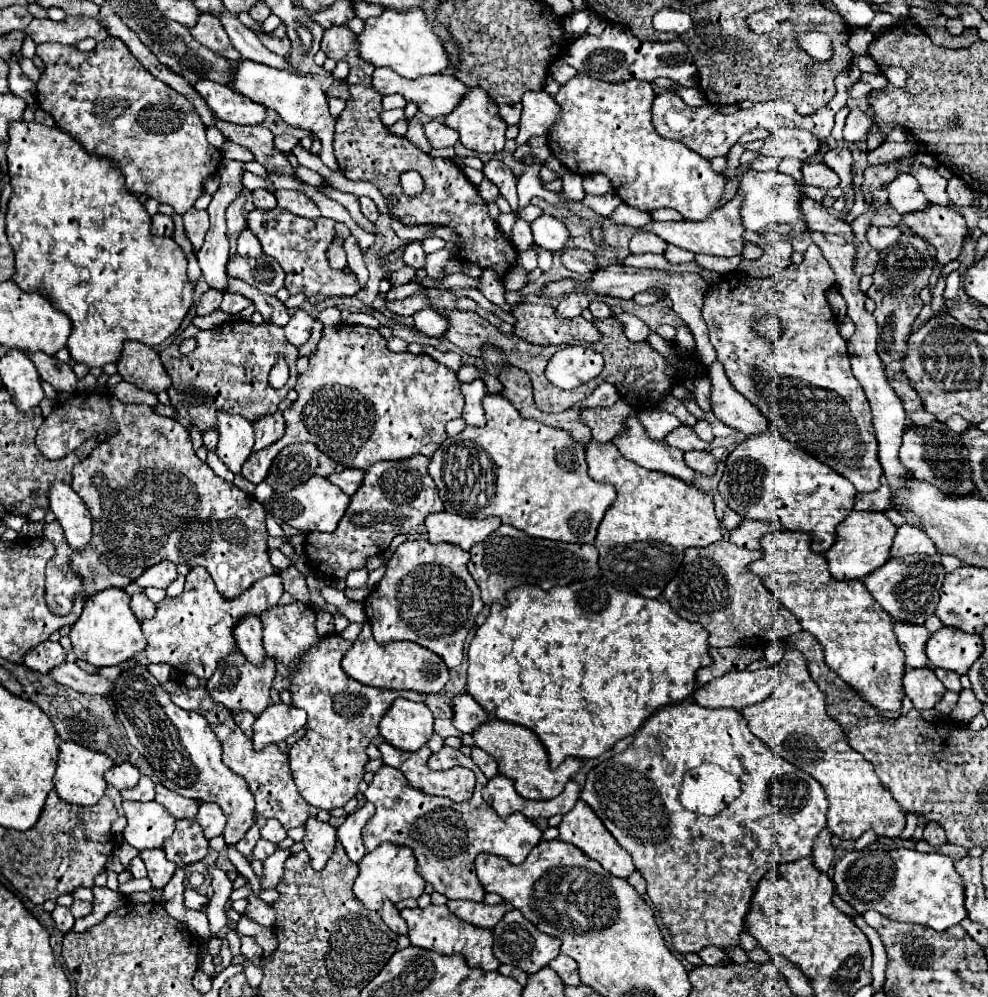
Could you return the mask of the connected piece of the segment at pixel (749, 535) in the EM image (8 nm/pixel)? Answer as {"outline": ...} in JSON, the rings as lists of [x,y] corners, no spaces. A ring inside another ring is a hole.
{"outline":[[[744,519],[738,529],[730,531],[730,541],[740,545],[740,547],[746,547],[746,549],[758,549],[760,551],[762,537],[768,535],[768,533],[774,533],[778,529],[782,529],[782,527],[780,525],[772,525],[772,523],[764,523],[764,521]]]}

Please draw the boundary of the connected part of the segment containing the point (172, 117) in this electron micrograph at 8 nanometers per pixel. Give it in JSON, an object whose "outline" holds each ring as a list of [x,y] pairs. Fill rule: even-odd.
{"outline":[[[116,37],[98,43],[90,53],[82,53],[72,45],[56,43],[40,43],[36,53],[44,63],[44,71],[36,83],[36,99],[38,105],[54,117],[60,129],[72,133],[72,137],[80,141],[80,145],[84,145],[84,149],[88,149],[92,155],[116,161],[126,179],[126,187],[132,193],[148,195],[160,203],[168,203],[180,215],[194,207],[194,201],[204,191],[202,183],[216,173],[222,153],[206,141],[206,127],[184,95],[152,77],[152,73],[148,73],[148,69],[144,69],[144,65],[140,65],[140,61],[136,61],[136,57],[128,53],[128,47]]]}

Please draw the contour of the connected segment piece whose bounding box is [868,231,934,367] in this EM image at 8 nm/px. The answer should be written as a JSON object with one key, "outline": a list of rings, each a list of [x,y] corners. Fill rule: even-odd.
{"outline":[[[906,231],[902,239],[896,245],[892,245],[892,249],[884,249],[880,253],[880,261],[872,275],[874,283],[868,291],[868,297],[876,303],[872,315],[876,317],[878,325],[878,355],[886,367],[898,367],[898,363],[904,359],[912,325],[924,305],[918,293],[922,291],[922,287],[928,285],[932,267],[934,259],[928,253],[926,241],[910,231]]]}

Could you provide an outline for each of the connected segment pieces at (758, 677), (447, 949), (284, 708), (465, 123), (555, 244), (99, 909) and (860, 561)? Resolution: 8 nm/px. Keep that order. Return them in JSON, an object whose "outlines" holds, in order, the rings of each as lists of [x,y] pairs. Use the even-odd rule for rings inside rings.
{"outlines":[[[[778,667],[762,671],[730,671],[694,691],[696,703],[710,709],[744,709],[764,701],[780,683]]],[[[428,905],[424,909],[420,907],[402,909],[402,917],[408,923],[408,937],[414,947],[430,949],[440,955],[462,953],[470,967],[480,967],[484,971],[496,971],[500,967],[500,961],[492,953],[492,931],[460,921],[454,913],[448,911],[446,905]]],[[[268,705],[254,723],[254,749],[260,751],[270,743],[286,741],[306,725],[306,713],[292,705]]],[[[478,87],[470,89],[460,101],[460,105],[446,117],[446,125],[460,133],[460,141],[468,149],[474,149],[478,153],[498,153],[504,149],[504,143],[506,143],[504,135],[508,127],[498,115],[498,105],[492,103],[492,97],[488,97],[484,89],[478,89]]],[[[540,215],[530,227],[534,233],[534,243],[548,251],[560,251],[570,239],[566,225],[552,215]]],[[[94,885],[94,887],[92,887],[92,893],[94,893],[94,911],[92,911],[88,917],[78,919],[78,921],[74,923],[72,931],[76,931],[76,933],[82,933],[82,931],[90,929],[92,925],[100,923],[110,911],[114,911],[116,907],[120,907],[122,901],[124,901],[120,893],[110,891],[108,887],[98,887],[98,885]]],[[[852,511],[836,529],[838,537],[836,543],[832,545],[830,551],[826,551],[828,559],[828,571],[834,579],[844,581],[844,579],[862,579],[882,567],[890,555],[890,545],[896,535],[896,525],[888,521],[882,513],[876,511]]]]}

